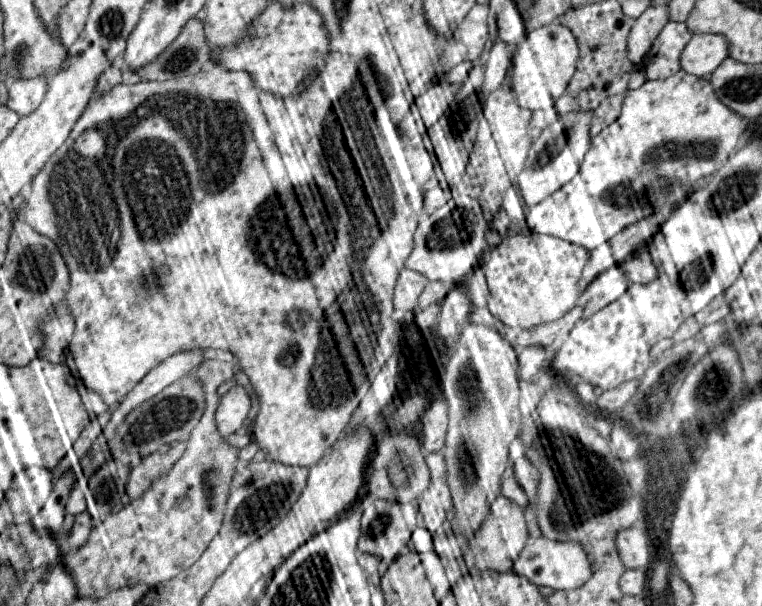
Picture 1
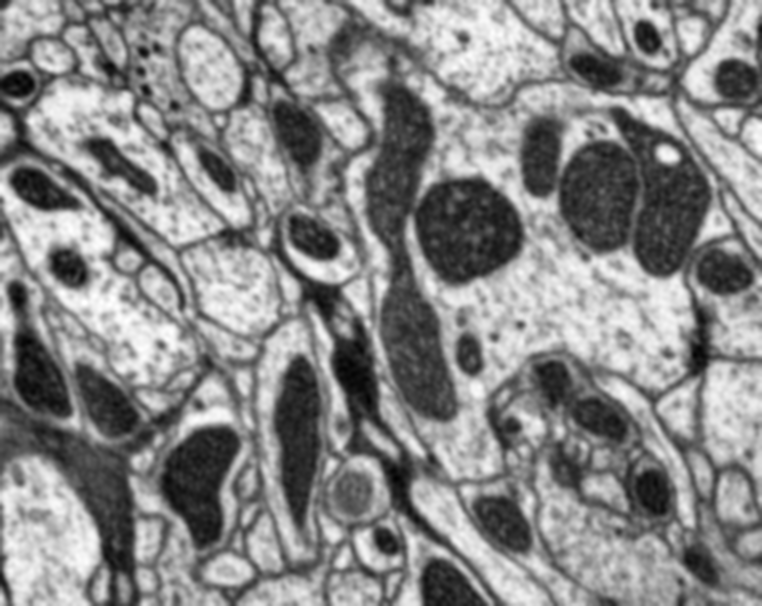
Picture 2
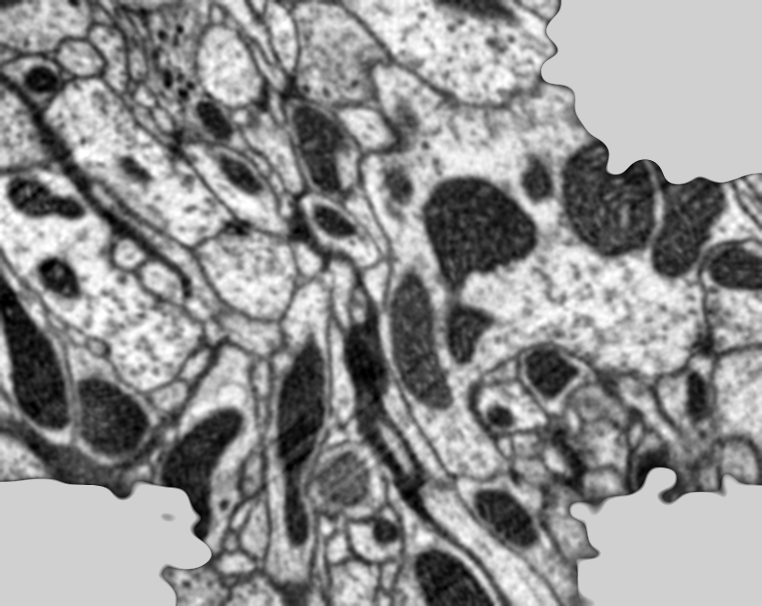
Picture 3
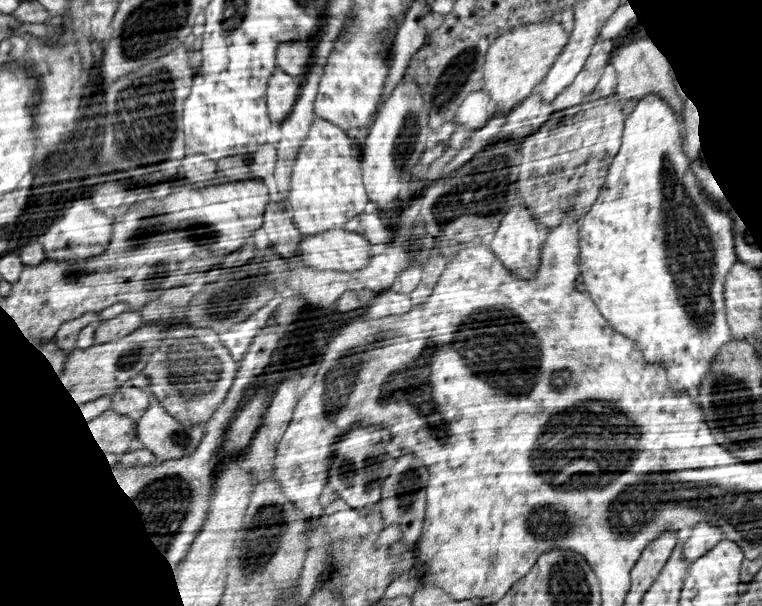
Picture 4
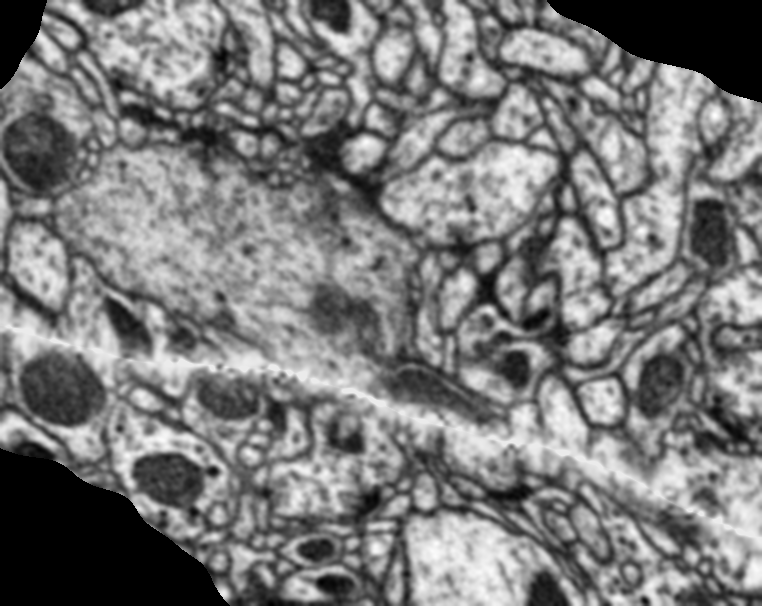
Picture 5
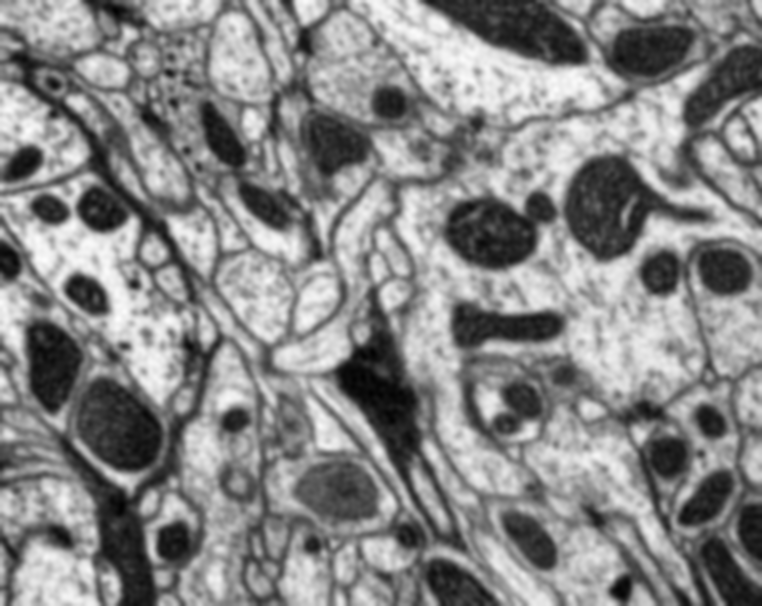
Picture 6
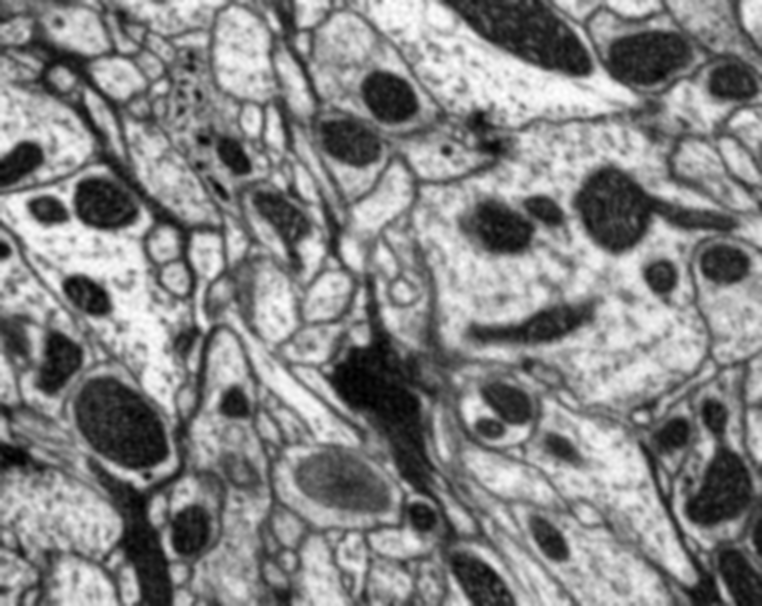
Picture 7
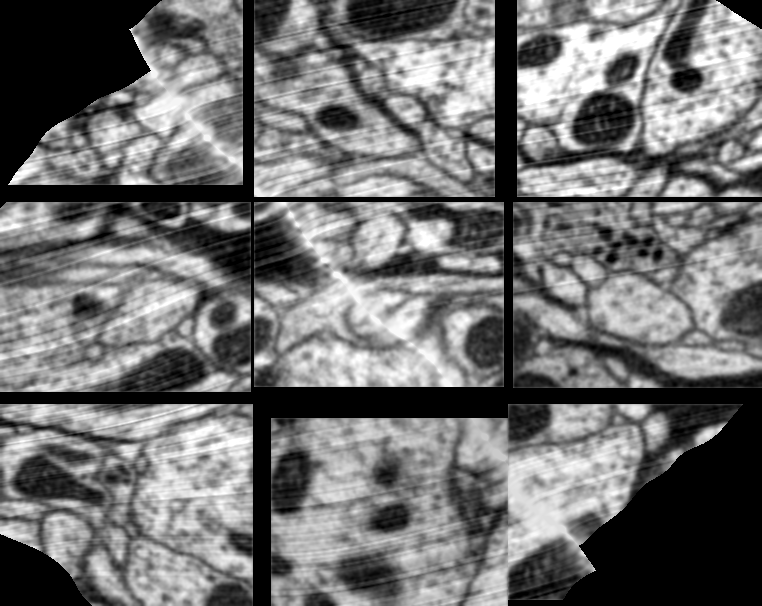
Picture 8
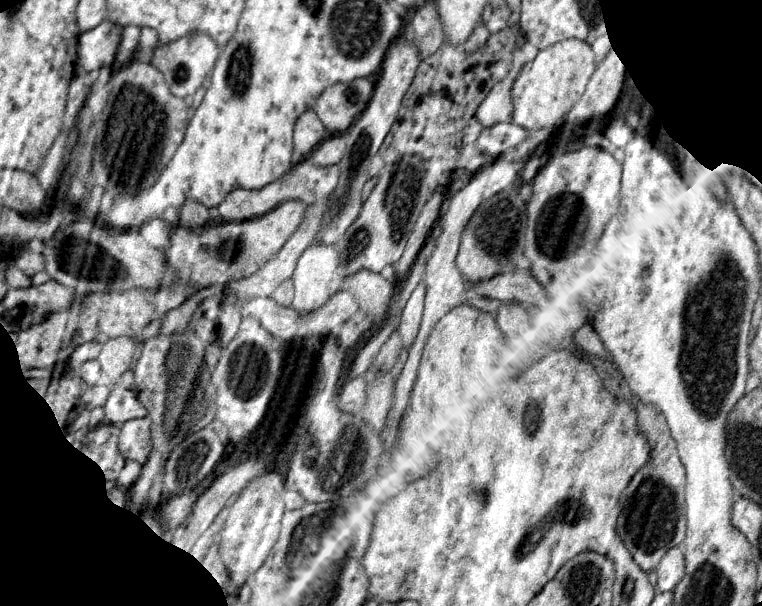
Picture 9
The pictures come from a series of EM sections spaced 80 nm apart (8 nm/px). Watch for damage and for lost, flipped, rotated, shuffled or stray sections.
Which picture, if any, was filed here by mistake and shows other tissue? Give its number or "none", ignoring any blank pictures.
5

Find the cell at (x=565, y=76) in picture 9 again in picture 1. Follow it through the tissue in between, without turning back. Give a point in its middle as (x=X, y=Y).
(x=543, y=65)

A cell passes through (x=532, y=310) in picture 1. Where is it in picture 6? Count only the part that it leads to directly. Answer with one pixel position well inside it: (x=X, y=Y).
(x=254, y=285)

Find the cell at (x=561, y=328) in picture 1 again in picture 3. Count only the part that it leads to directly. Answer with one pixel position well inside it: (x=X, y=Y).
(x=262, y=338)

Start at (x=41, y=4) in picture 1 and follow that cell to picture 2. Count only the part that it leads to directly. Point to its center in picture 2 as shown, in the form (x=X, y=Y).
(x=712, y=3)

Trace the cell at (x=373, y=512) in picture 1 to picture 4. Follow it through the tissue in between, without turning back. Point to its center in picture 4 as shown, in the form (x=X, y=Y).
(x=166, y=438)

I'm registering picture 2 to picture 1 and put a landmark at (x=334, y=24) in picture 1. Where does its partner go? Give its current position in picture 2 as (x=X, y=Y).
(x=428, y=23)

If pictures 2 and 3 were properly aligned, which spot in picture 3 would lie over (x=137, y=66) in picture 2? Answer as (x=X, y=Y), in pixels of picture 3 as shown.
(x=152, y=66)

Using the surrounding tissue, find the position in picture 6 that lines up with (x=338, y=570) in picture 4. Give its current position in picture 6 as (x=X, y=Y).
(x=586, y=479)

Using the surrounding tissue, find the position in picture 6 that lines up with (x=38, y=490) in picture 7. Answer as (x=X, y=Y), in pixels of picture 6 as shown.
(x=27, y=489)

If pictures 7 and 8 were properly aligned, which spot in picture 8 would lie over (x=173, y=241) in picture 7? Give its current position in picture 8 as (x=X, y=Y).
(x=540, y=142)

